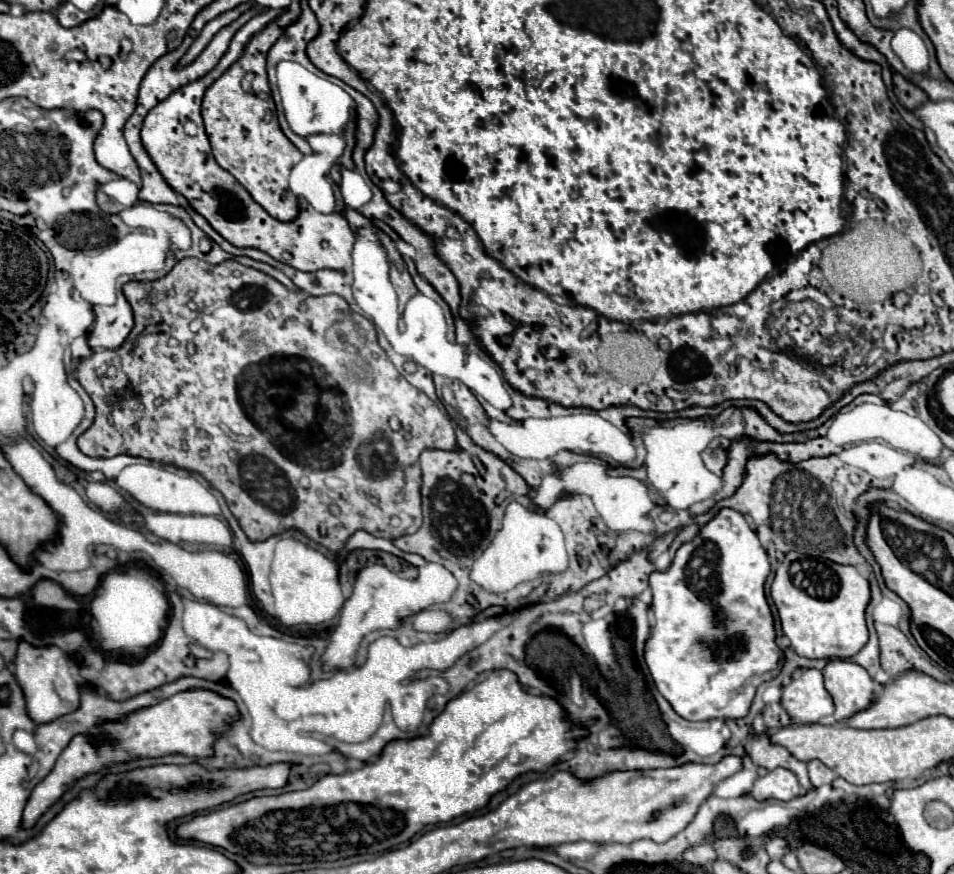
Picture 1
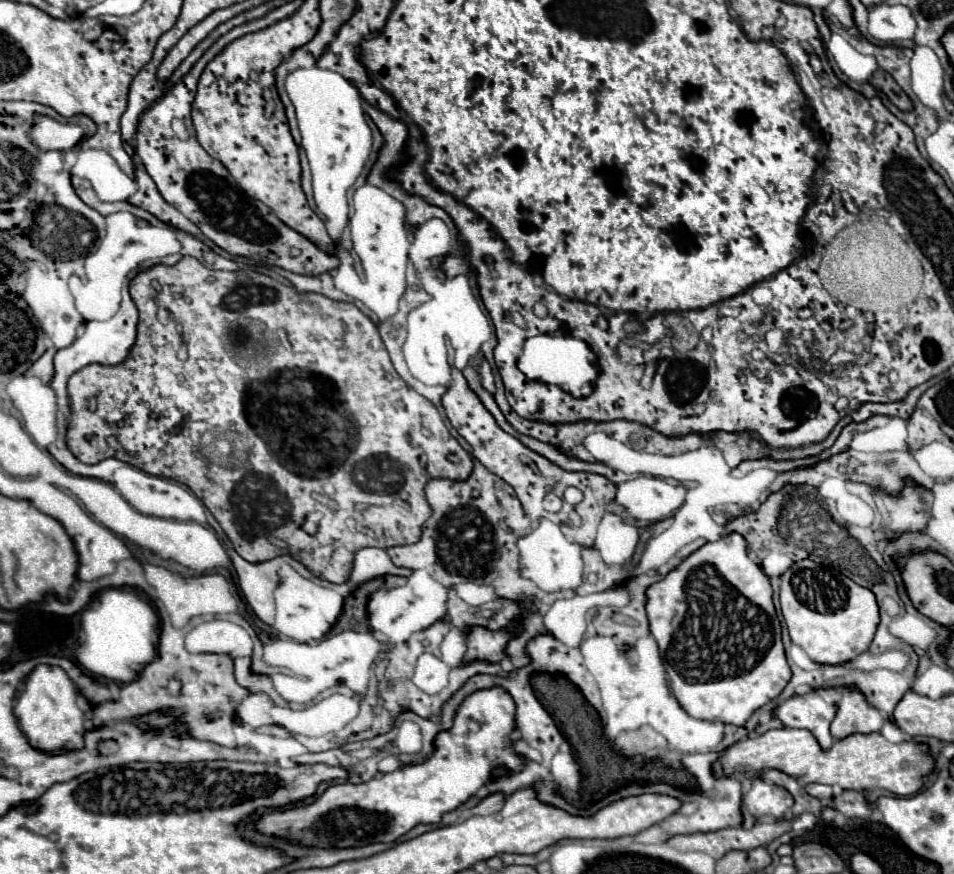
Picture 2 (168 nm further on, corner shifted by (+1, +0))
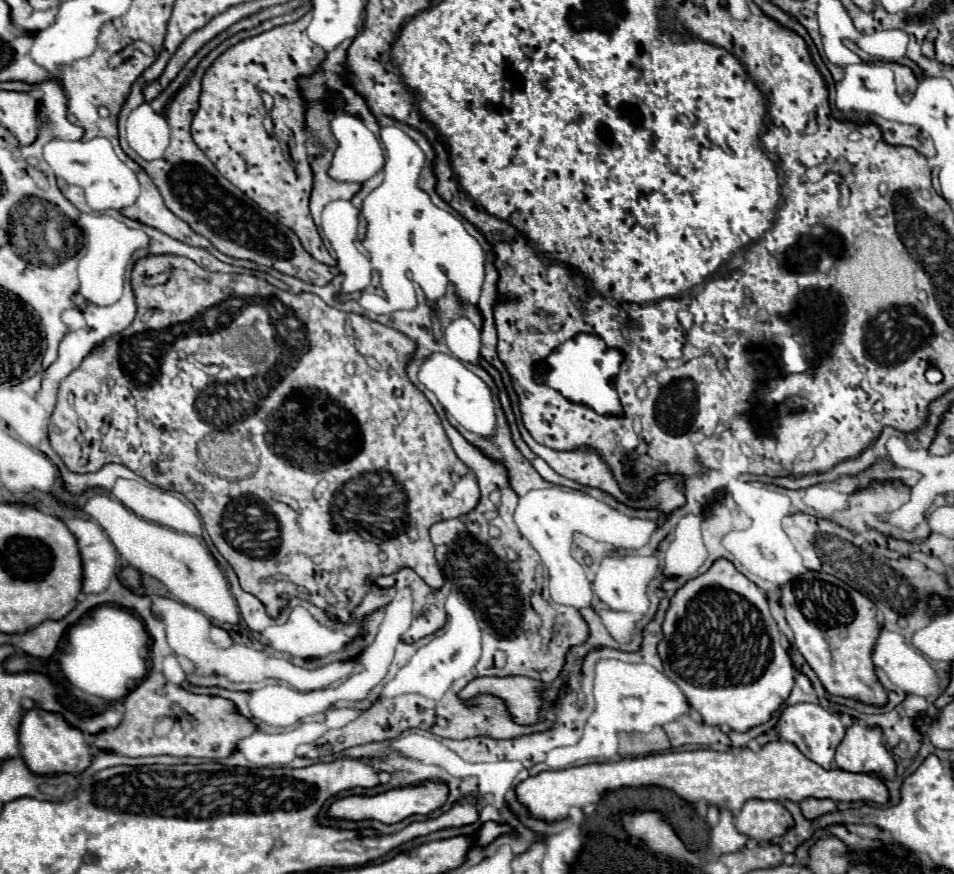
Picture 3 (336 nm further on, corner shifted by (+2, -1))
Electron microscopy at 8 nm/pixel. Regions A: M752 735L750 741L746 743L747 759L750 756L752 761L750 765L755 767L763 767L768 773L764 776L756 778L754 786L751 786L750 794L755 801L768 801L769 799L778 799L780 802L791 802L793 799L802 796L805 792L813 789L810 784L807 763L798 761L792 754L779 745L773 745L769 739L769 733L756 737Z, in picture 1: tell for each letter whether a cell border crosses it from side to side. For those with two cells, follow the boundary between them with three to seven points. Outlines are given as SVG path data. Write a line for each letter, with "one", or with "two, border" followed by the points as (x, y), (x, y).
A: two, border (768, 772), (776, 767), (787, 768), (795, 776), (797, 783), (804, 792)

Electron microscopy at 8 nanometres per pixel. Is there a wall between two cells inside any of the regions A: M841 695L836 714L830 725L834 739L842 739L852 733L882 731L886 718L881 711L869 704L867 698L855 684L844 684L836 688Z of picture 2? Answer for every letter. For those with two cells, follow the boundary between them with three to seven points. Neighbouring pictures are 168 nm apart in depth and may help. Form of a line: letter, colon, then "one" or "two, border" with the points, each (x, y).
A: one

